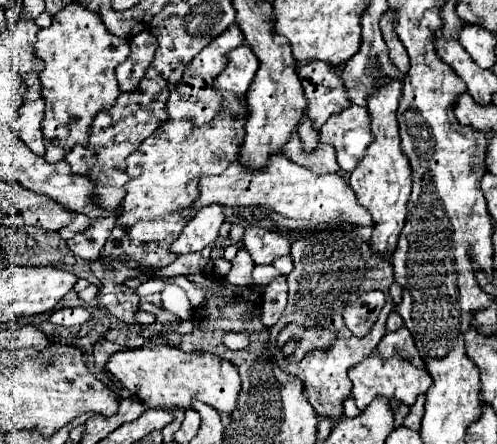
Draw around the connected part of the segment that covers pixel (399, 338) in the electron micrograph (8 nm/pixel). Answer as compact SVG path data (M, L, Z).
M400 327L388 335L382 337L382 341L376 347L380 357L390 357L390 355L406 355L406 359L410 359L416 367L426 367L424 359L420 357L414 339L410 335L410 331L406 327Z

